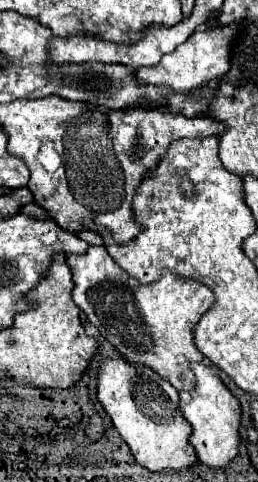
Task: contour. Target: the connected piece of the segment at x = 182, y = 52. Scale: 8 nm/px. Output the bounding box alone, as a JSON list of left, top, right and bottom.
[134,26,236,92]

